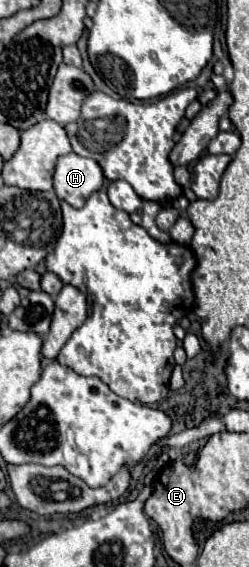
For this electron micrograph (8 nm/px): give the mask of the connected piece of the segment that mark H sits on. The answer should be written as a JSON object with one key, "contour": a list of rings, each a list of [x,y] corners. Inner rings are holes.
{"contour":[[[69,153],[57,159],[53,173],[53,189],[61,201],[67,201],[71,207],[83,207],[87,197],[103,185],[105,177],[101,167],[87,157],[77,157]]]}

